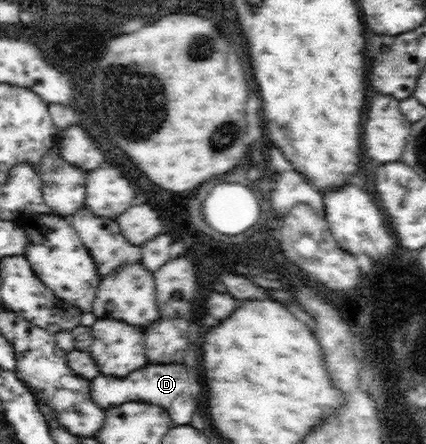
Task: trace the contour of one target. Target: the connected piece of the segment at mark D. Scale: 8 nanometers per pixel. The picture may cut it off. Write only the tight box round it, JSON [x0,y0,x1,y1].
[91,364,201,426]

